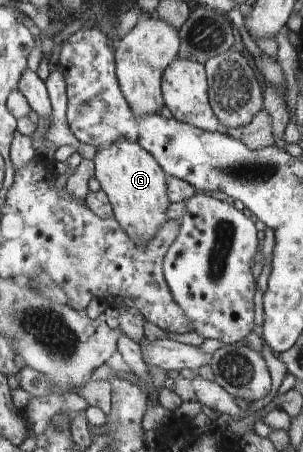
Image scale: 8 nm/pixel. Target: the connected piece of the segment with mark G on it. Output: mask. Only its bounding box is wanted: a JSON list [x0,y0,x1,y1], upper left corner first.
[93,138,170,248]

